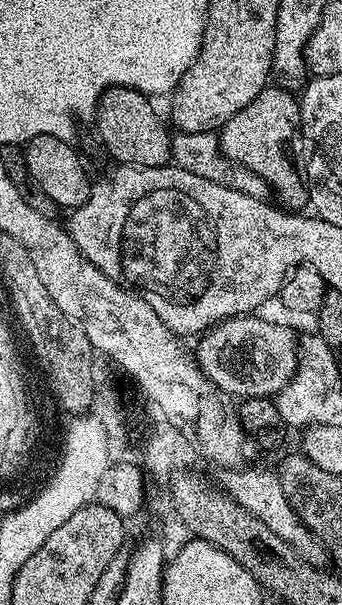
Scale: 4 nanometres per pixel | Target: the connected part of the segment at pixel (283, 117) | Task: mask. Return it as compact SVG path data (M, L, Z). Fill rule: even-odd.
M268 84L261 92L257 92L253 100L249 100L249 104L245 104L245 108L241 108L241 112L237 112L237 116L230 118L223 129L218 131L219 147L223 150L224 156L230 162L238 162L239 165L257 172L257 176L264 178L273 194L280 198L278 201L291 212L302 211L303 205L306 207L309 202L305 150L303 154L305 131L299 121L300 109L301 102L298 97L295 99L289 91L282 90L275 84Z

